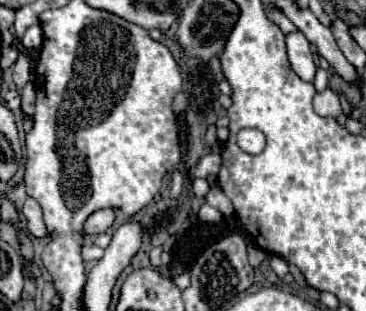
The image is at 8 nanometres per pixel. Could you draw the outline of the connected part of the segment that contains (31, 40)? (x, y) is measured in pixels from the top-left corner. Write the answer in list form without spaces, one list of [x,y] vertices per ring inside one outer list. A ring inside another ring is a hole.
[[[40,24],[30,26],[30,28],[26,30],[22,44],[24,44],[24,48],[28,48],[28,50],[42,46],[42,28],[40,28]]]

